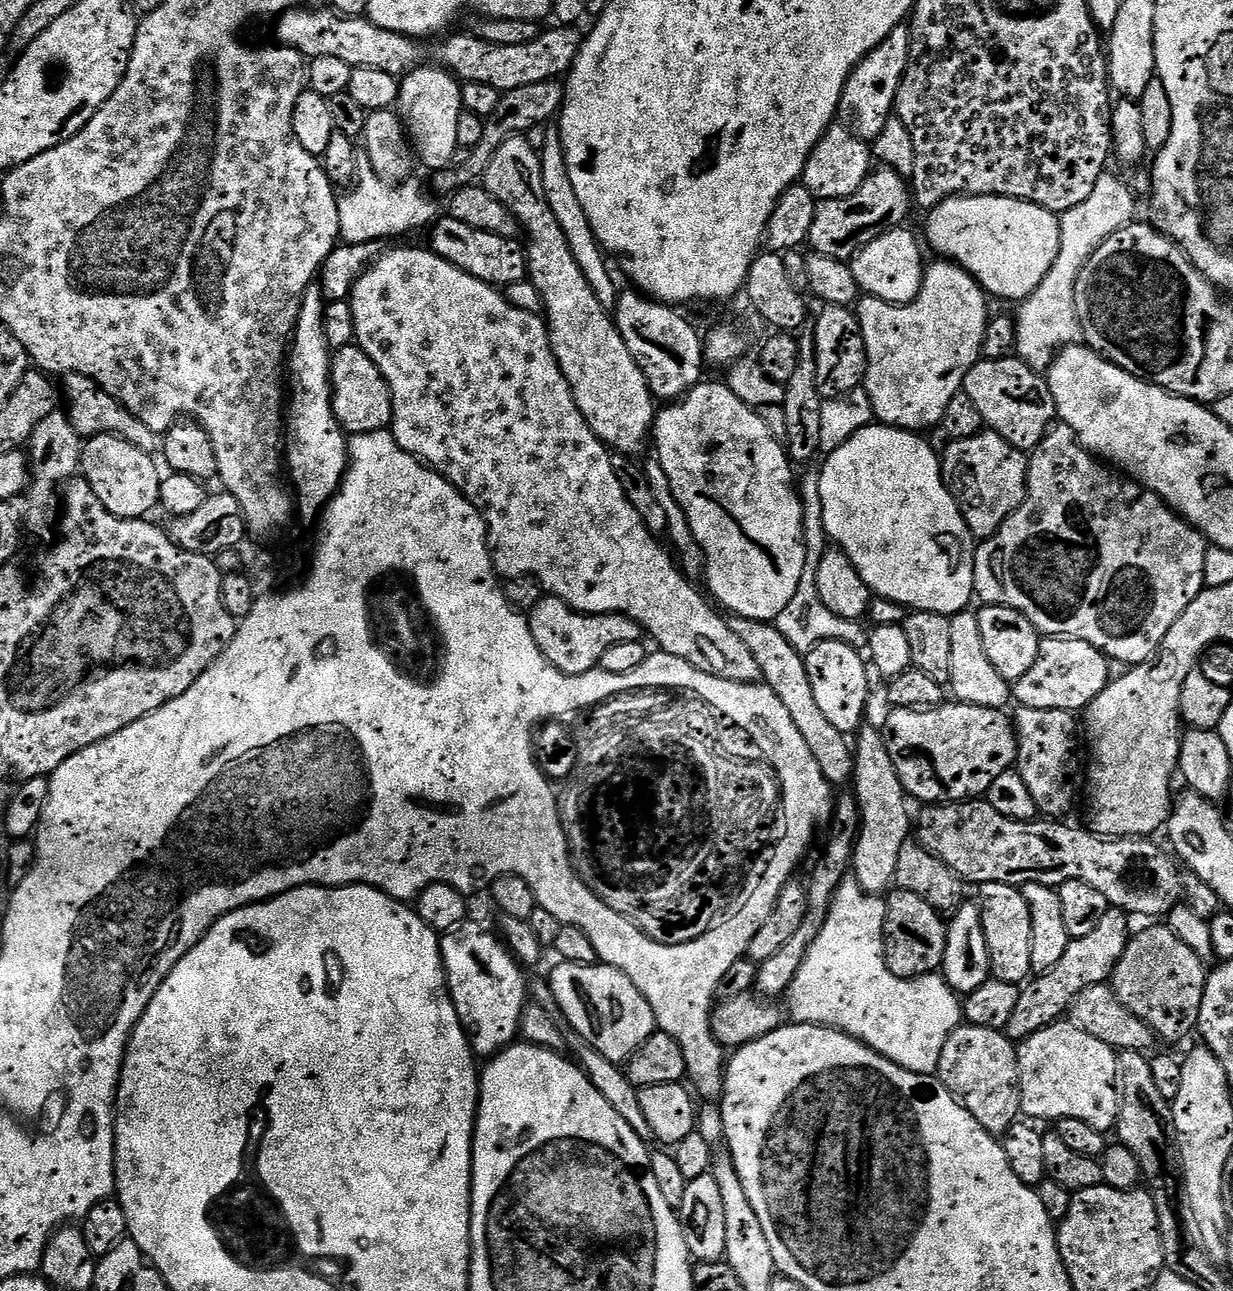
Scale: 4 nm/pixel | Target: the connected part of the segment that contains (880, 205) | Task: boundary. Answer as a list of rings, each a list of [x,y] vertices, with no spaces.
[[[883,166],[868,173],[868,176],[846,198],[819,201],[814,210],[814,222],[810,226],[808,244],[812,252],[826,258],[851,261],[874,238],[891,228],[899,228],[905,223],[908,211],[913,211],[914,201],[910,195],[910,184],[905,177]]]

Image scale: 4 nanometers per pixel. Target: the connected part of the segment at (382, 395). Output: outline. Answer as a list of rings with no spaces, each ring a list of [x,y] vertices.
[[[355,343],[335,349],[330,378],[334,418],[349,437],[391,429],[394,406],[390,386],[386,378],[382,378],[378,366],[374,366],[370,354],[363,352]]]

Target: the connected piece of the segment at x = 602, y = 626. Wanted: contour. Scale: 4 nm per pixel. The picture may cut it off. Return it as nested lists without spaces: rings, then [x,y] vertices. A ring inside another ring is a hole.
[[[545,595],[544,599],[527,613],[528,625],[534,634],[534,642],[538,642],[538,650],[558,670],[571,676],[586,674],[599,665],[602,654],[610,650],[610,646],[619,646],[622,642],[640,640],[642,629],[630,617],[623,614],[607,616],[590,616],[586,612],[576,612],[564,600],[557,596]]]

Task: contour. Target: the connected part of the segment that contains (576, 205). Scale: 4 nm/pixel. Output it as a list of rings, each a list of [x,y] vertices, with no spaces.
[[[559,127],[548,128],[546,146],[542,153],[542,186],[546,190],[546,202],[550,202],[550,210],[554,210],[554,218],[558,218],[558,226],[562,226],[562,234],[566,234],[566,242],[570,242],[570,254],[574,254],[574,262],[586,274],[586,282],[590,282],[590,290],[594,290],[594,298],[602,302],[602,306],[612,310],[617,307],[621,289],[616,288],[616,280],[608,269],[606,253],[601,248],[594,230],[590,226],[590,218],[586,218],[586,210],[582,210],[582,202],[578,202],[578,193],[574,191],[574,182],[570,182],[570,170],[566,166],[564,147]]]

